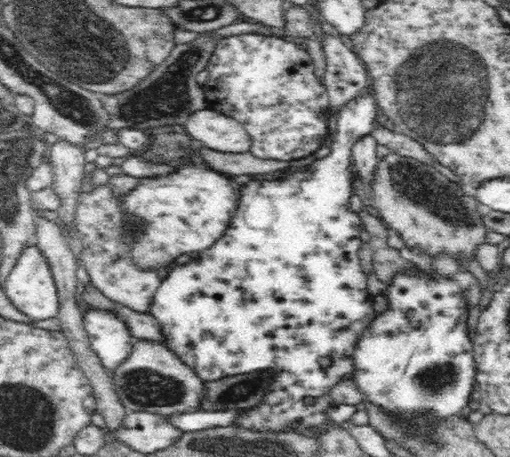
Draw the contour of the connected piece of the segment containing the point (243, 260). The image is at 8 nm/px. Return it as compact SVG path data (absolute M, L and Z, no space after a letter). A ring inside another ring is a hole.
M365 94L365 96L357 96L353 100L349 100L345 104L345 108L341 108L339 112L339 132L335 134L335 142L333 142L333 152L331 156L327 158L321 158L321 160L315 160L313 166L311 166L311 172L297 172L297 174L291 174L291 178L283 180L283 182L249 182L249 184L243 184L243 188L239 190L239 208L233 212L233 218L231 218L231 226L225 230L225 234L213 244L213 248L209 248L207 252L203 252L203 258L199 262L193 262L191 266L181 266L177 270L173 270L167 280L163 280L163 284L157 288L157 294L153 298L153 304L151 304L151 314L157 318L157 322L161 324L163 328L163 336L165 336L165 346L169 350L173 350L185 364L189 364L189 368L195 370L197 376L201 376L203 380L207 382L215 382L219 378L225 378L225 376L235 376L235 374L245 374L245 372L255 372L255 370L267 370L273 374L273 382L271 382L271 388L263 400L263 404L243 412L243 418L237 420L237 428L249 428L249 430L259 430L259 432L269 432L269 430L277 430L277 432L297 432L301 434L299 430L303 430L303 426L327 426L325 422L329 420L327 416L323 416L317 408L323 408L329 404L327 398L317 398L317 396L323 396L327 392L327 386L335 386L339 384L341 380L349 378L355 370L355 362L353 362L353 344L357 340L357 334L361 328L365 328L369 324L371 318L375 318L373 314L377 314L373 310L373 306L369 304L371 302L371 296L367 294L367 274L361 270L361 262L359 262L359 256L357 256L357 250L359 250L359 244L361 244L361 238L359 238L359 230L363 228L361 224L361 218L359 214L355 214L351 208L349 208L349 200L351 200L351 180L347 178L347 172L343 172L349 164L351 164L351 148L353 144L371 134L377 124L375 120L379 118L377 116L377 98L373 98L371 94ZM321 356L331 356L333 358L333 366L323 370L319 368L317 360Z

